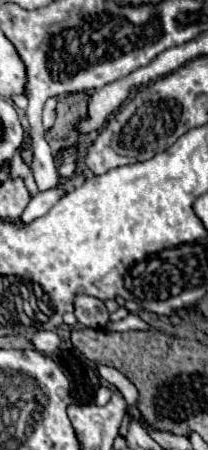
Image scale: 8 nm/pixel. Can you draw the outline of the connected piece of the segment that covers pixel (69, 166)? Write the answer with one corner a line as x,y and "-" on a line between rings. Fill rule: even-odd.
63,149
61,151
61,155
65,155
65,163
61,165
61,169
59,169
59,173
61,175
65,175
65,177
69,177
69,175
73,175
73,171
75,171
75,161
73,161
73,149

